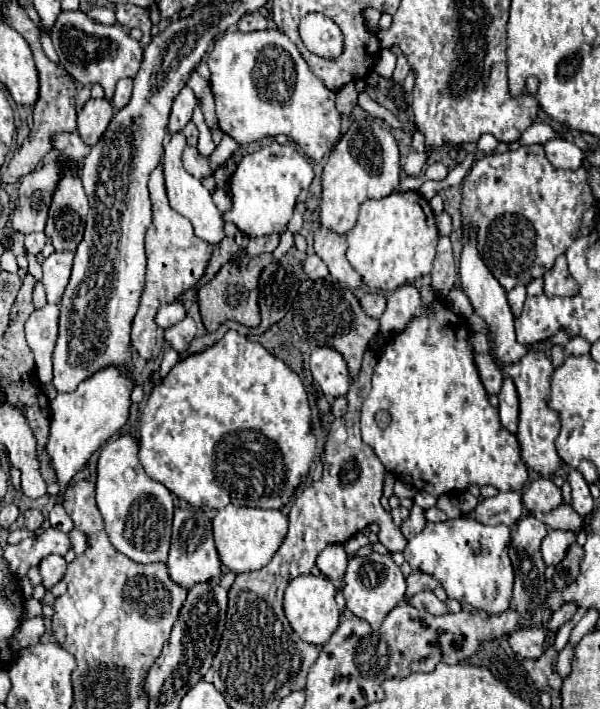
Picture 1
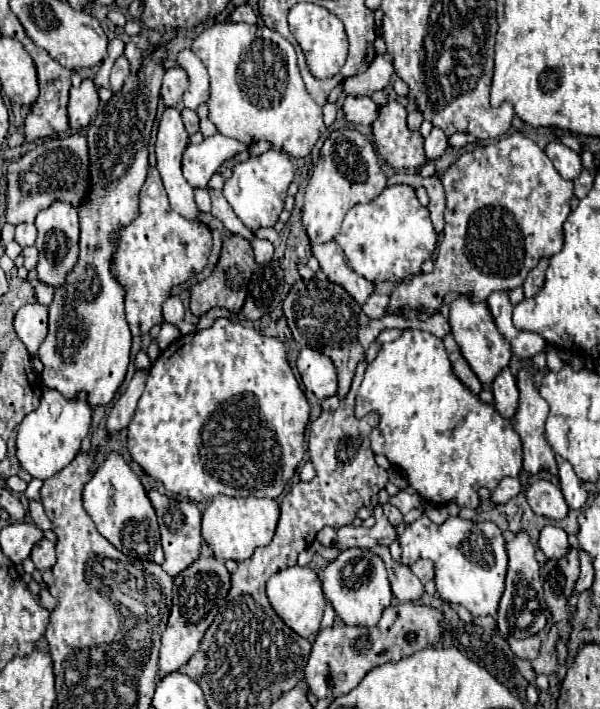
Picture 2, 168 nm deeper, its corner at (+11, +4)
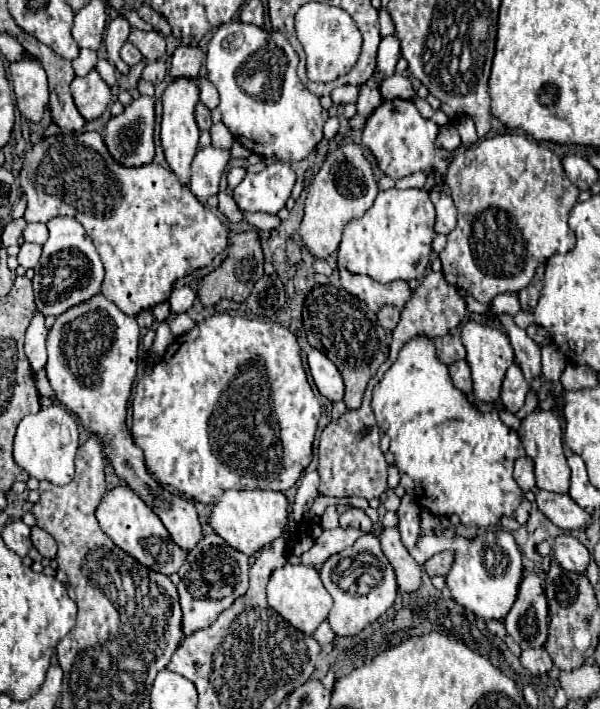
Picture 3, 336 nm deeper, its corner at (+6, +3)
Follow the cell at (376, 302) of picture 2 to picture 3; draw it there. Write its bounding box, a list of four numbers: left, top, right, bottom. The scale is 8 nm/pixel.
[377,306,401,330]

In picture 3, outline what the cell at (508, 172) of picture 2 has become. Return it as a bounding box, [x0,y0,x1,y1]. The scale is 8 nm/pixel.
[439,134,579,304]

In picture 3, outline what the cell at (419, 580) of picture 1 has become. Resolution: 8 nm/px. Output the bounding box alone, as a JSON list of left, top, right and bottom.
[423,550,455,576]

